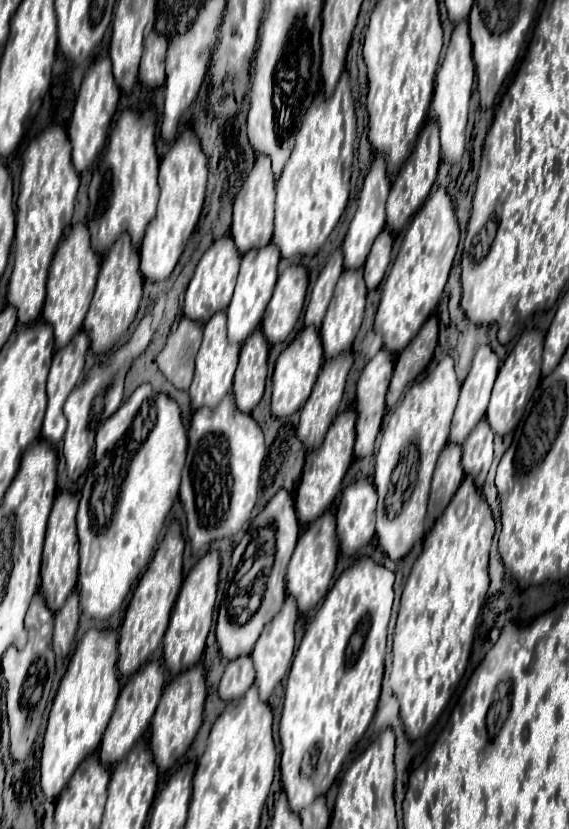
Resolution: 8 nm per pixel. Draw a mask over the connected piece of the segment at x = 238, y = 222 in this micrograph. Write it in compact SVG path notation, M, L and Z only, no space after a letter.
M263 154L257 156L249 176L245 178L241 190L233 202L233 224L231 224L231 238L237 250L243 254L251 248L263 248L271 242L273 236L273 204L275 204L275 178L271 172L271 160Z

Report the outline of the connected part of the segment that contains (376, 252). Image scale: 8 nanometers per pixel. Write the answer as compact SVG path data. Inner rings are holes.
M383 228L383 232L377 236L367 262L365 262L365 284L369 290L375 290L377 284L383 280L385 270L391 262L391 246L393 246L393 236L389 228Z

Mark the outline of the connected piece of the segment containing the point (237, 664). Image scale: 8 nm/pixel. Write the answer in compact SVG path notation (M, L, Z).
M243 654L227 664L221 684L219 684L219 696L225 702L235 700L243 696L243 692L253 684L253 680L255 680L255 670L253 670L251 656Z

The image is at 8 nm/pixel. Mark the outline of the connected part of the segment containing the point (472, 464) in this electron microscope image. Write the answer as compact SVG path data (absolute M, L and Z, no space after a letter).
M485 418L471 430L467 440L463 442L463 470L473 476L477 488L483 486L485 476L489 472L493 460L493 430Z

